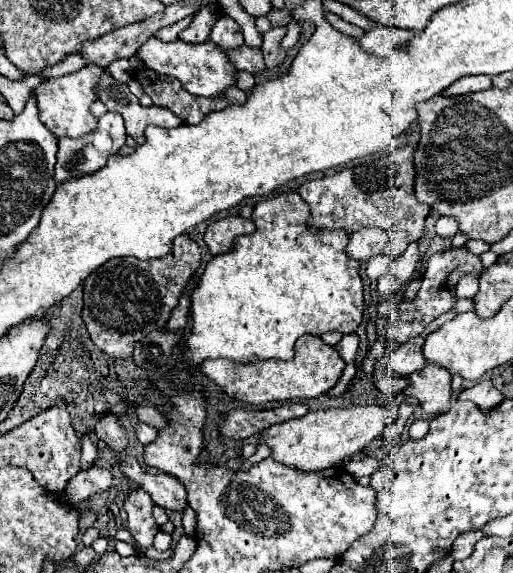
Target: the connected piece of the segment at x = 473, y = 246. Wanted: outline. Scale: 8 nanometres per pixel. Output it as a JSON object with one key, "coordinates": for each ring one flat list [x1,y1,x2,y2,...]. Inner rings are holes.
{"coordinates":[[470,238,470,240,464,244,464,248,466,248,470,254,480,256,480,254,484,254,486,250,490,250,490,244,486,244,484,240,474,240,474,238]]}

